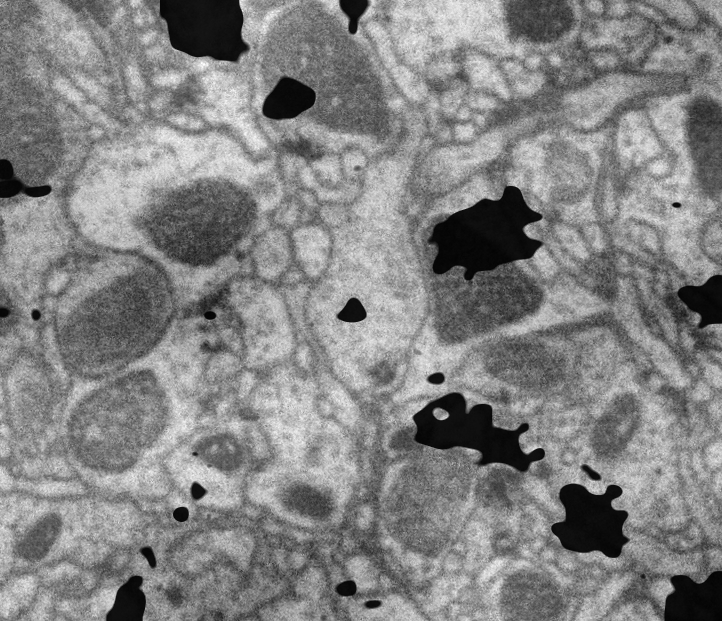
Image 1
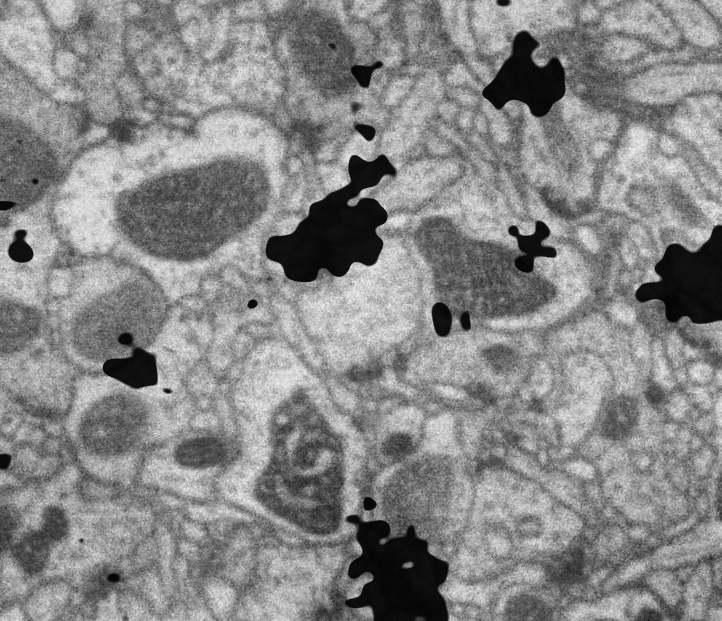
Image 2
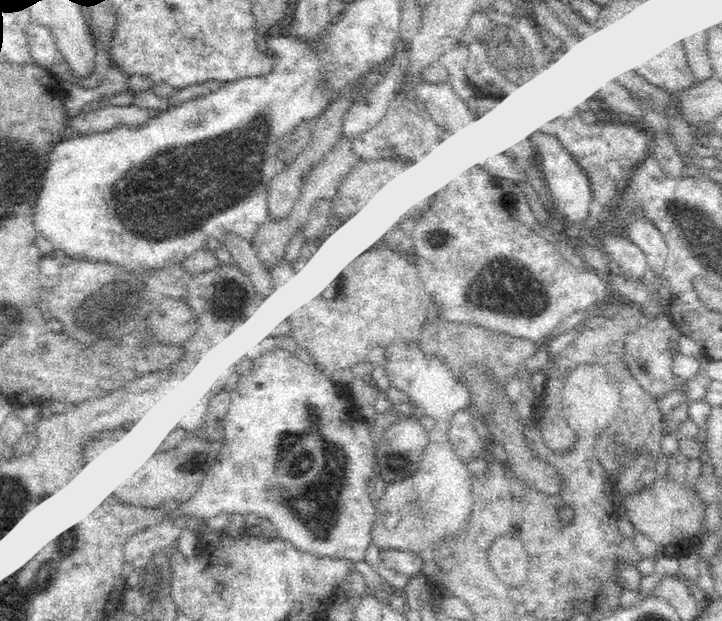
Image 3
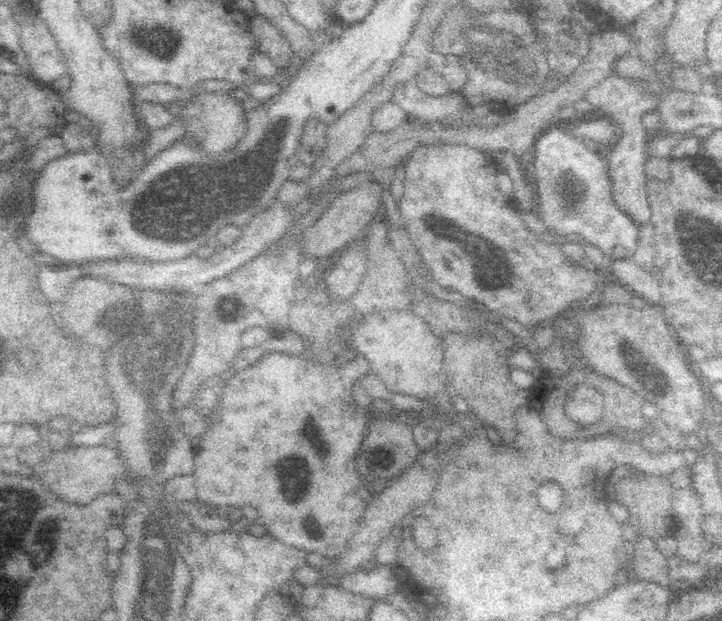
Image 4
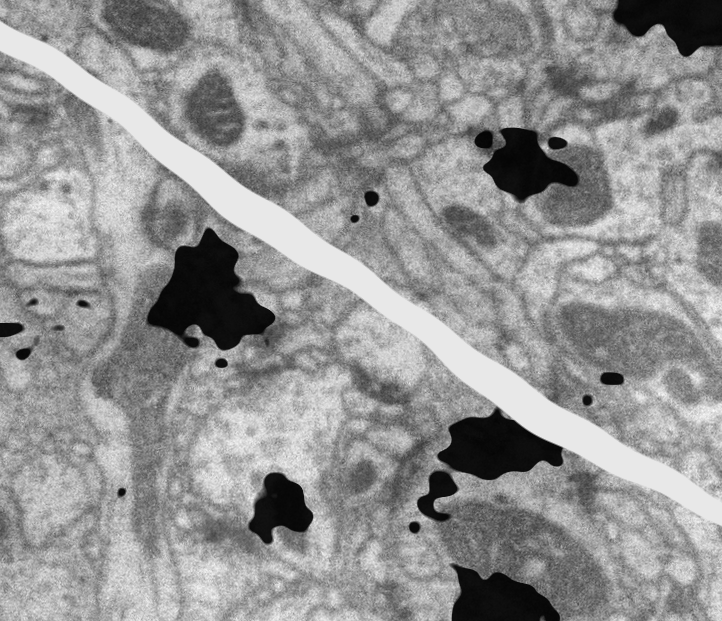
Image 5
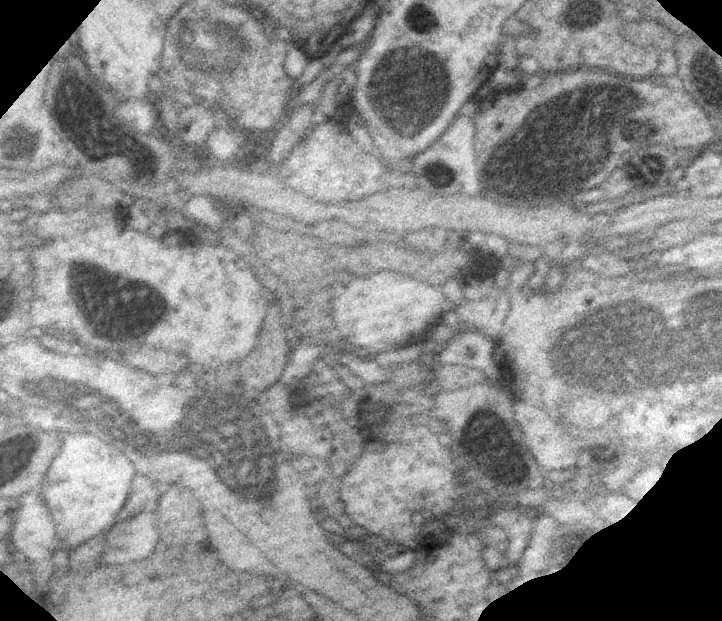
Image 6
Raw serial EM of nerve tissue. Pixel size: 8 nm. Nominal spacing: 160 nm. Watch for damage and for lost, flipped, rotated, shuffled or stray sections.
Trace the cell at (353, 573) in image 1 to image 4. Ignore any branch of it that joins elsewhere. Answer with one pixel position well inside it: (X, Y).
(388, 619)

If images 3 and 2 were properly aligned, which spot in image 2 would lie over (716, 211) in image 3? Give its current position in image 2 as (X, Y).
(701, 192)

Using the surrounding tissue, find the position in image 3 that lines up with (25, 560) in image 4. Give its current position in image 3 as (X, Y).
(34, 572)

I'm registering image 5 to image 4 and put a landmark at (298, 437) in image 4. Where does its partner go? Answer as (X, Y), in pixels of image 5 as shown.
(293, 445)

